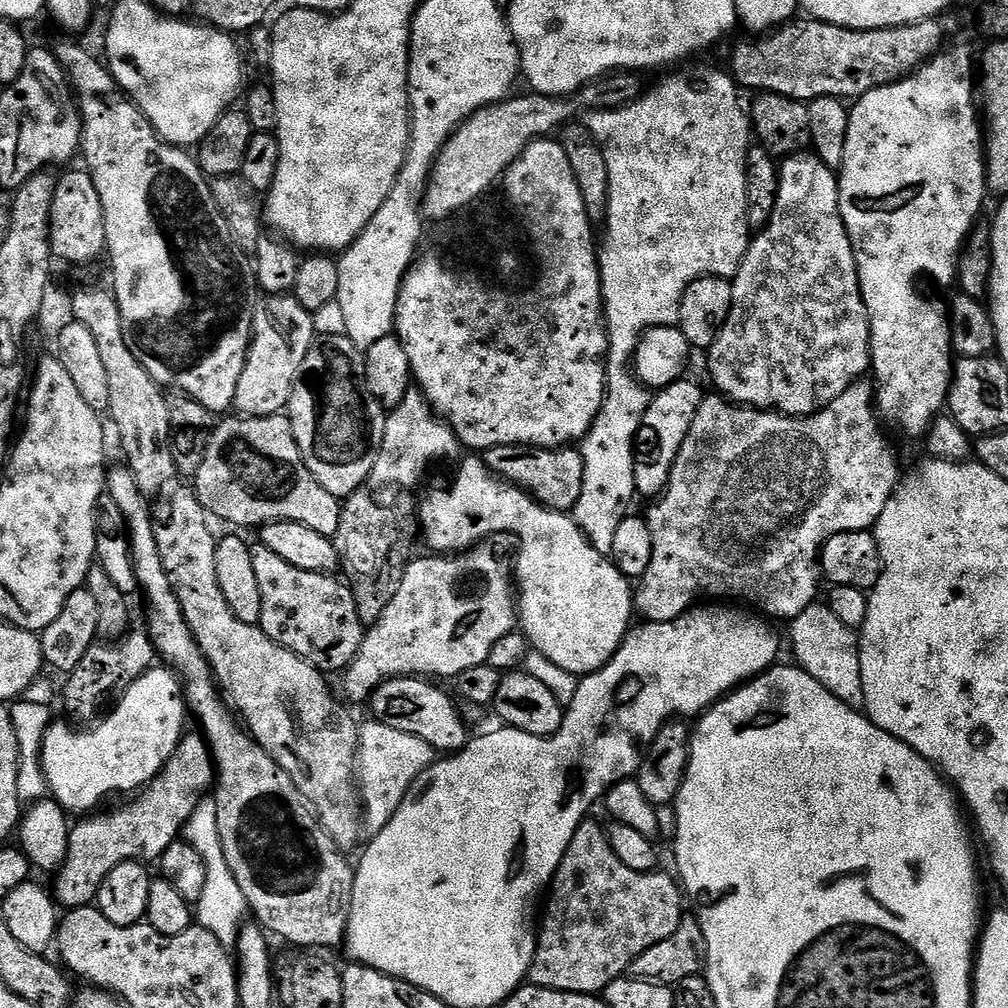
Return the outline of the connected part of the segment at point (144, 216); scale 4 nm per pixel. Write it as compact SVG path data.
M64 38L60 45L54 48L58 62L66 70L68 83L72 85L72 91L80 110L80 117L84 122L84 134L82 137L82 160L86 163L87 171L92 174L94 186L98 186L98 194L102 198L102 210L104 211L104 225L106 226L107 259L112 259L112 285L111 291L118 302L118 310L122 310L122 330L126 334L126 346L130 346L130 354L142 362L142 366L154 378L154 382L165 390L177 388L175 391L181 396L188 396L197 400L206 410L213 414L224 414L227 408L234 405L234 394L238 390L238 378L242 378L242 370L246 366L248 347L252 344L252 319L256 313L258 303L258 285L253 265L244 261L245 253L242 251L232 231L228 228L226 218L218 210L218 206L212 197L212 186L209 177L204 175L197 157L191 151L178 148L174 144L167 144L154 130L154 126L142 114L137 104L128 99L128 95L120 88L120 83L113 78L111 72L99 59L95 60L80 44L75 44L75 39Z

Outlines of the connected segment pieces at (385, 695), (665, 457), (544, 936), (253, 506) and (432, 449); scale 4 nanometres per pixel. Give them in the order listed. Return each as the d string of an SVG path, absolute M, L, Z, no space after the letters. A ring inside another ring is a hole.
M397 676L384 681L370 697L372 712L376 715L373 717L381 724L394 726L394 730L422 738L437 753L455 754L468 743L470 732L457 701L452 701L436 684L439 683L414 676Z
M678 379L670 386L659 389L648 401L648 409L636 435L634 462L634 482L641 497L655 498L663 493L670 478L670 470L678 458L678 450L682 450L686 434L690 434L694 414L698 414L698 406L702 406L704 401L705 389L700 389L694 381L688 379Z
M592 818L584 819L574 838L570 838L570 846L566 846L566 854L550 885L550 895L536 937L536 953L528 967L527 983L559 992L600 994L606 986L610 986L610 982L625 975L632 963L650 950L650 946L658 946L658 942L670 938L686 915L686 896L673 877L672 881L660 871L630 870L630 866L614 854L605 825L595 824Z
M287 415L235 419L219 421L213 427L202 466L194 477L194 491L205 512L240 528L255 529L285 520L335 537L341 501L310 474Z
M412 386L402 402L385 415L382 446L370 480L380 488L412 488L435 460L448 460L456 455L459 457L461 452L462 445L452 427L433 412L419 387Z

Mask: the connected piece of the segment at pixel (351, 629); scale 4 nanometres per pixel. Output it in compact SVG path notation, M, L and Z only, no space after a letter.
M259 542L251 545L254 558L254 575L258 577L258 590L262 590L262 618L258 627L278 646L298 654L306 662L325 674L343 673L358 654L364 641L366 625L361 622L356 599L351 587L343 579L335 580L335 575L327 572L307 572L298 570L298 566L290 566L290 562L282 562L274 550L266 550Z

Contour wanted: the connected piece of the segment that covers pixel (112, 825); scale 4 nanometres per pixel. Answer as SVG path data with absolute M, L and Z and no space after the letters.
M185 735L174 750L170 762L166 762L152 783L133 799L137 799L133 804L116 808L113 812L85 815L81 824L71 825L68 853L63 866L54 876L54 899L61 909L89 907L114 866L131 860L159 861L161 854L181 839L194 810L198 810L200 803L213 791L216 778L216 765L212 762L208 741L203 735L195 735Z

